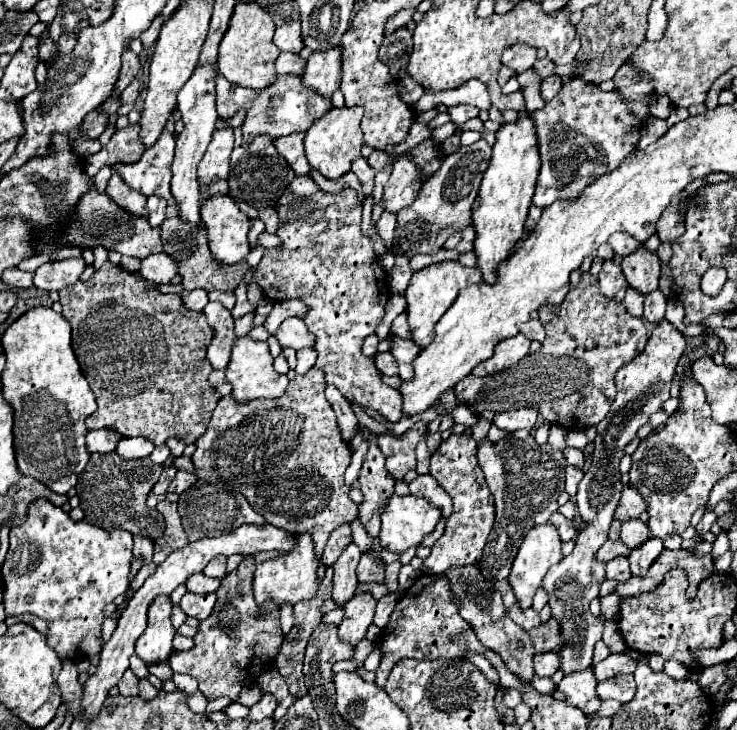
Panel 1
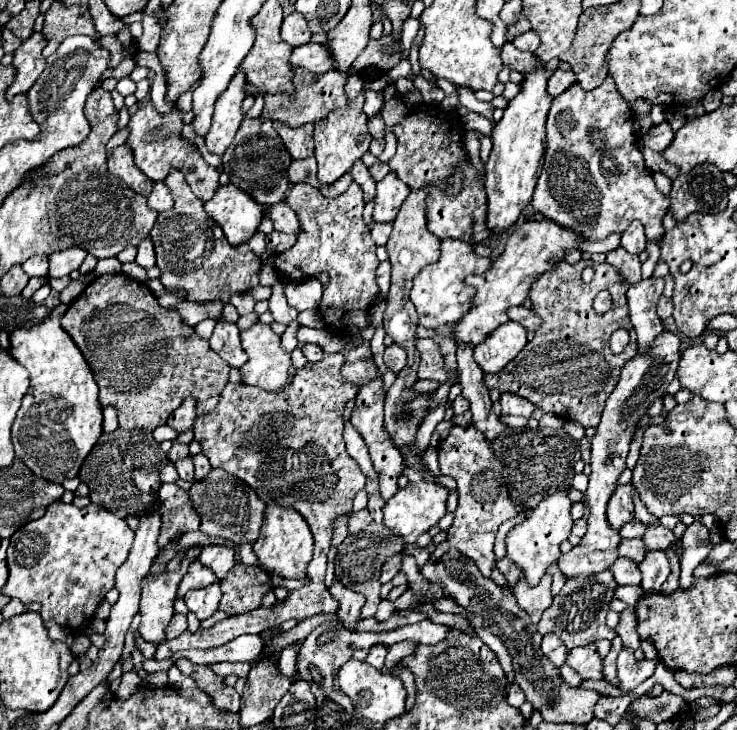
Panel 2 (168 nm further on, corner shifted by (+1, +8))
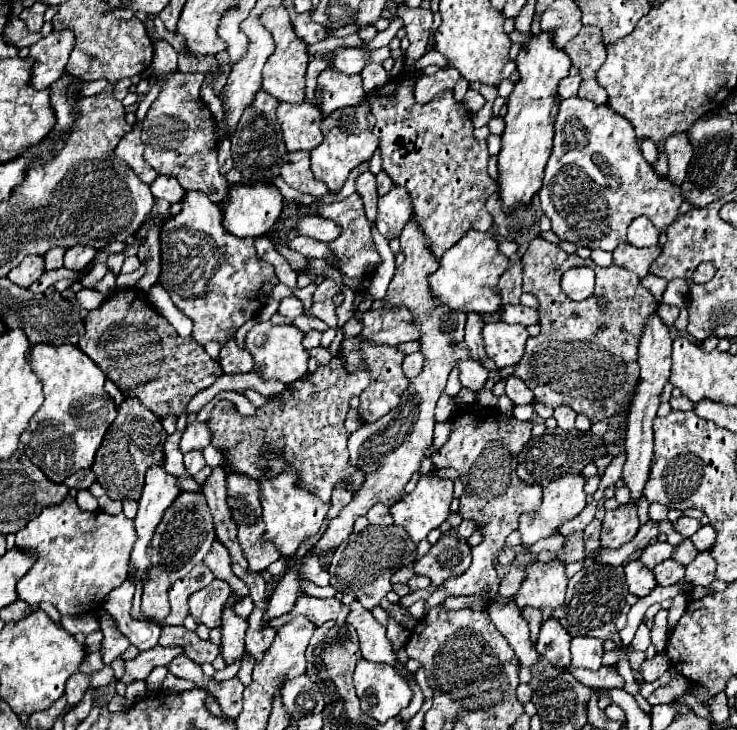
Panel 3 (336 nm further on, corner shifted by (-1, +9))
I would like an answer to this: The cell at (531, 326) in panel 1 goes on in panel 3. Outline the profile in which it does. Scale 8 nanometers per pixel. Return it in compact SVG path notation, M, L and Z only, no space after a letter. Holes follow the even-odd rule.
M516 304L516 306L506 306L502 312L502 320L508 324L522 324L522 326L530 326L538 322L538 312L534 308Z

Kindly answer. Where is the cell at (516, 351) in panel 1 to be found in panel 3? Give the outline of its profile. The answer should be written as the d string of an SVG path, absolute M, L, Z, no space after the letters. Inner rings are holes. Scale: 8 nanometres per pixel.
M500 320L486 324L482 336L488 358L494 360L498 368L506 368L520 362L528 340L528 330L522 324L506 324Z

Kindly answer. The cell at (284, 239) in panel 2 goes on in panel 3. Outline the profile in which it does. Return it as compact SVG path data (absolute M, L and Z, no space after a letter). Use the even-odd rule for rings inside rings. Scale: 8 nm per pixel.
M294 236L286 244L288 244L288 248L294 248L308 258L328 258L330 256L326 244L312 240L312 238L306 238L306 236Z

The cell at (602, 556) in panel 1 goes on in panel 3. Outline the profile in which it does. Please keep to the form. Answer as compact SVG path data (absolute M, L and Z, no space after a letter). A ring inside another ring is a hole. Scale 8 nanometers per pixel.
M668 542L648 544L648 546L642 550L642 554L640 554L640 558L638 558L638 560L640 560L644 566L648 566L648 568L652 570L658 562L662 562L662 560L670 558L672 550L674 550L674 548L672 548Z

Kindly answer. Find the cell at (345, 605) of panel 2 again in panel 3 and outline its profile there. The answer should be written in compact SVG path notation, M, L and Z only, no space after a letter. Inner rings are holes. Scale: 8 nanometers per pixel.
M358 600L350 604L350 614L346 622L350 622L356 628L360 636L360 650L366 660L384 662L390 666L398 662L396 654L392 652L392 644L386 638L386 628Z

